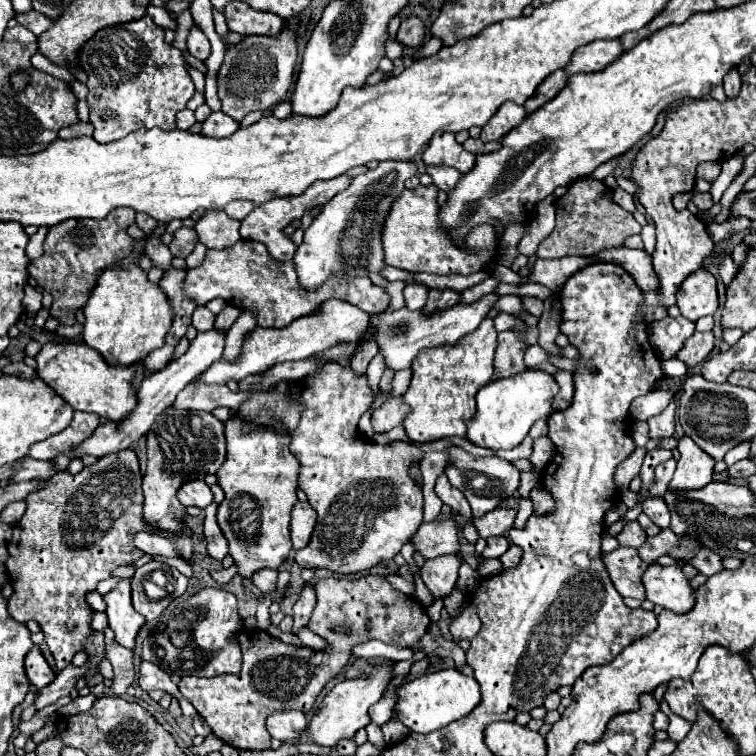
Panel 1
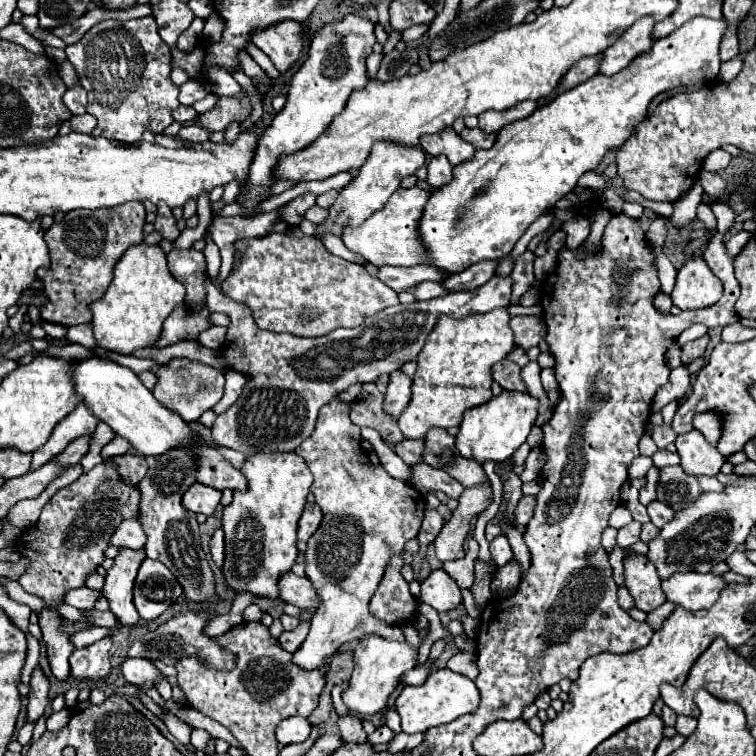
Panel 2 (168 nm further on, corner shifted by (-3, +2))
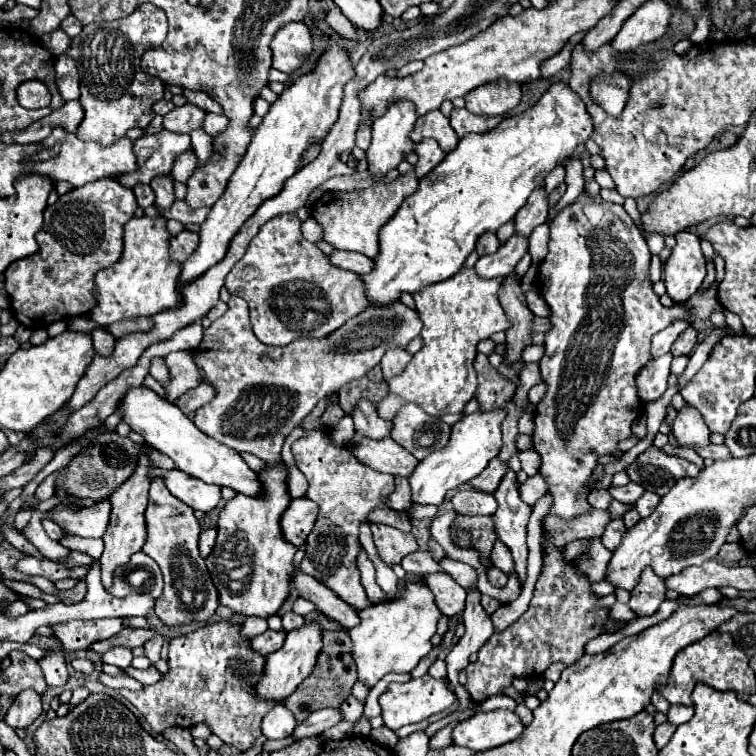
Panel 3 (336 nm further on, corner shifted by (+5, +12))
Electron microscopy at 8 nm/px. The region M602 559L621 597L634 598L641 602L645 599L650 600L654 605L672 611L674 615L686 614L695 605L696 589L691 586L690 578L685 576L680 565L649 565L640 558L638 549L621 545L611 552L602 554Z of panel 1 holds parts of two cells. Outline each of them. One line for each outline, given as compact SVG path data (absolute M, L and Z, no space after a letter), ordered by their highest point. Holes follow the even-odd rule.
M620 545L615 550L602 554L602 559L621 597L634 598L641 602L646 599L642 577L649 564L640 558L638 549Z
M651 564L643 573L642 584L648 601L672 611L674 615L686 614L695 605L696 589L680 565Z

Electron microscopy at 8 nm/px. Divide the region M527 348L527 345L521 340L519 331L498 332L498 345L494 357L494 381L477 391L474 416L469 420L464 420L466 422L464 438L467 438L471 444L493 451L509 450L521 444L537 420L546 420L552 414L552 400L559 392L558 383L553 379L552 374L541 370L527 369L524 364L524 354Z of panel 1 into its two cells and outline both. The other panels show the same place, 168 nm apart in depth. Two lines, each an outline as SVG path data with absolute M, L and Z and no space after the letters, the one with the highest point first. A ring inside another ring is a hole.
M519 331L498 332L498 345L494 357L494 378L510 378L525 371L527 366L524 364L524 354L527 348L521 340Z
M526 369L510 378L493 379L475 395L476 410L471 419L464 420L464 438L475 446L493 451L509 450L521 444L537 420L546 420L552 414L552 400L559 386L552 374L534 369Z

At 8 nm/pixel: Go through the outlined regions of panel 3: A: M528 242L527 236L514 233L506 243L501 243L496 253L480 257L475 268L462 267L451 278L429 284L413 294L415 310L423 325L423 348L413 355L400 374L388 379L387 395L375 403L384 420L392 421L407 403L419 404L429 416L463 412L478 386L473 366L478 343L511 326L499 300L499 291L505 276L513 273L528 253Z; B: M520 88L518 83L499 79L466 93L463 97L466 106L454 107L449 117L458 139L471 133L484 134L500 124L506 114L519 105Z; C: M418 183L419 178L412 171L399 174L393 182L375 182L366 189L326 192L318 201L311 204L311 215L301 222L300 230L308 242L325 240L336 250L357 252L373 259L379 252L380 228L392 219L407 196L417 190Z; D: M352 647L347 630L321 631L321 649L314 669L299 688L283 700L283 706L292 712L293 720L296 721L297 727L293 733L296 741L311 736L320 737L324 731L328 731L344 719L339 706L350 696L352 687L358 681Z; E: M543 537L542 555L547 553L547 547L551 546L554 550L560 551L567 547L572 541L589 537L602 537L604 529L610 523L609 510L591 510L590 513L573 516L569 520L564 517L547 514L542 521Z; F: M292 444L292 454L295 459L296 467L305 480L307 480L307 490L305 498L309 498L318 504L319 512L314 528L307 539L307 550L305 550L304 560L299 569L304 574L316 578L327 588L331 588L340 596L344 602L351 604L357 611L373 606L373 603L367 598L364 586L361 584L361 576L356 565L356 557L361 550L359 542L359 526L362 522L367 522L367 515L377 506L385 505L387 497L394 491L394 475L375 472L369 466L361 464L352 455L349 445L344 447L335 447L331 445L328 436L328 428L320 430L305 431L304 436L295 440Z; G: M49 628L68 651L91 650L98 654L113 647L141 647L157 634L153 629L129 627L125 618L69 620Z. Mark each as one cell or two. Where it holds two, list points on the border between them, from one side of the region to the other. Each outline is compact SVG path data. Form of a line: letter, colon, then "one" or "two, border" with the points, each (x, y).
A: two, border (475, 268), (475, 271), (481, 277), (504, 277)
B: two, border (465, 107), (476, 114), (503, 114), (505, 116)
C: two, border (311, 215), (321, 228), (322, 239)
D: two, border (338, 708), (321, 707), (315, 709), (297, 726)
E: one
F: one
G: two, border (128, 627), (124, 627), (110, 637), (94, 641), (86, 649)

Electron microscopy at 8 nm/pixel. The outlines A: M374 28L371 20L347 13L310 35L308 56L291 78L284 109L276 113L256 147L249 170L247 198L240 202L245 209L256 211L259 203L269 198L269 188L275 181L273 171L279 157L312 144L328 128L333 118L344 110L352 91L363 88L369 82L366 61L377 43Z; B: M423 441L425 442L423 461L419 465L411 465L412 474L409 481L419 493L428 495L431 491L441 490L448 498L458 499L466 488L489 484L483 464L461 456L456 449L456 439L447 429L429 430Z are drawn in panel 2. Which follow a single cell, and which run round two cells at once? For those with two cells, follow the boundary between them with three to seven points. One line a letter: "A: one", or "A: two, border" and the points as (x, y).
A: one
B: two, border (422, 461), (443, 469), (465, 488)

